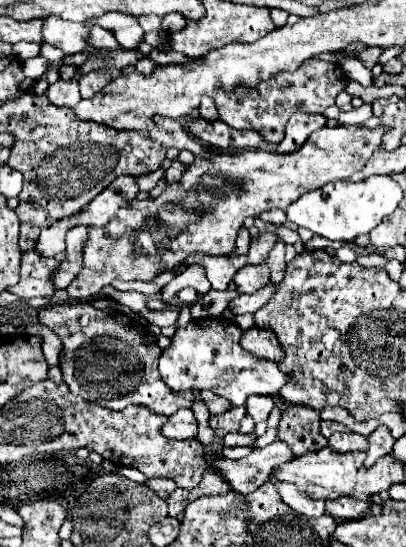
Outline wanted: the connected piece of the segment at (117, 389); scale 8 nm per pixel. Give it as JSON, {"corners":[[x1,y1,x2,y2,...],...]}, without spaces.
{"corners":[[67,302,41,308,39,322,49,326,63,342,63,380,75,396,113,410,141,404,165,416,171,416,179,408,193,408,195,398,189,396,191,392,173,394,161,380,157,370,161,348,155,344,149,328,141,326,137,318,119,310,97,310,89,302]]}

